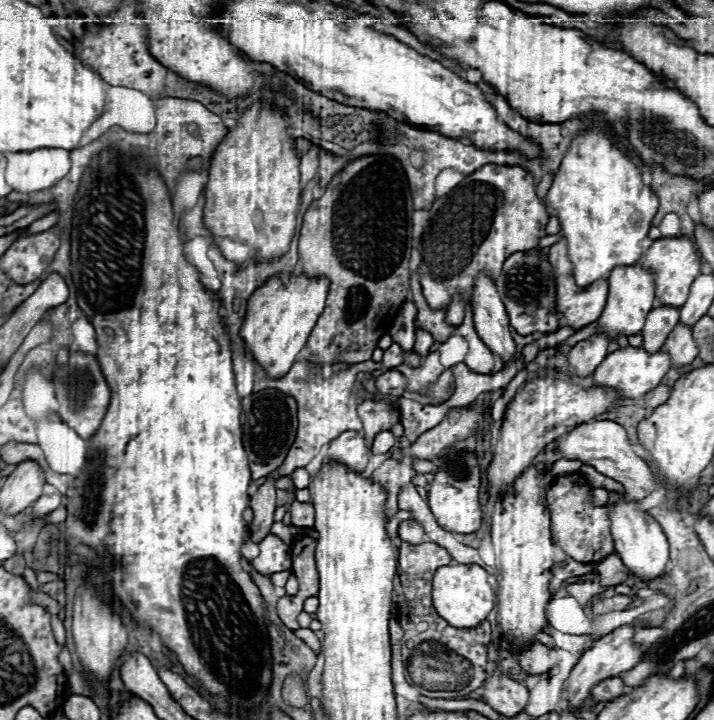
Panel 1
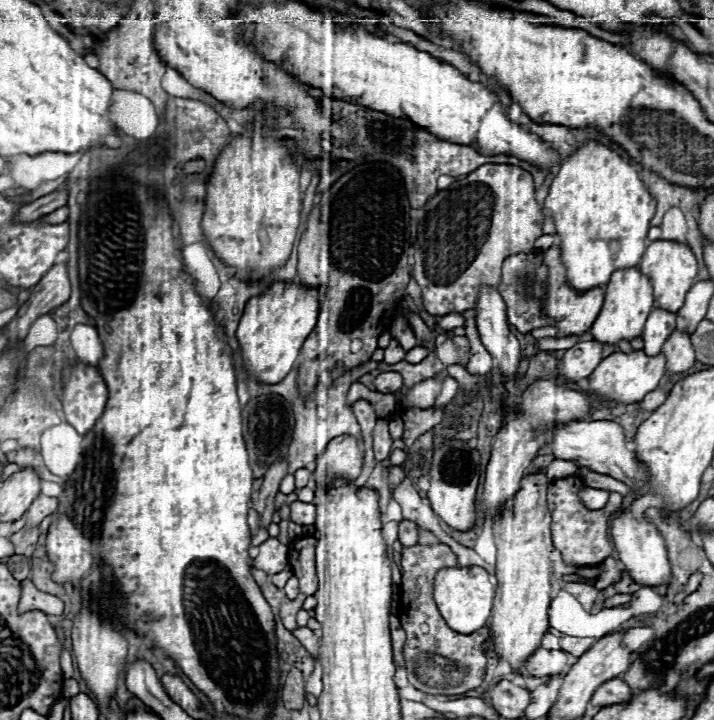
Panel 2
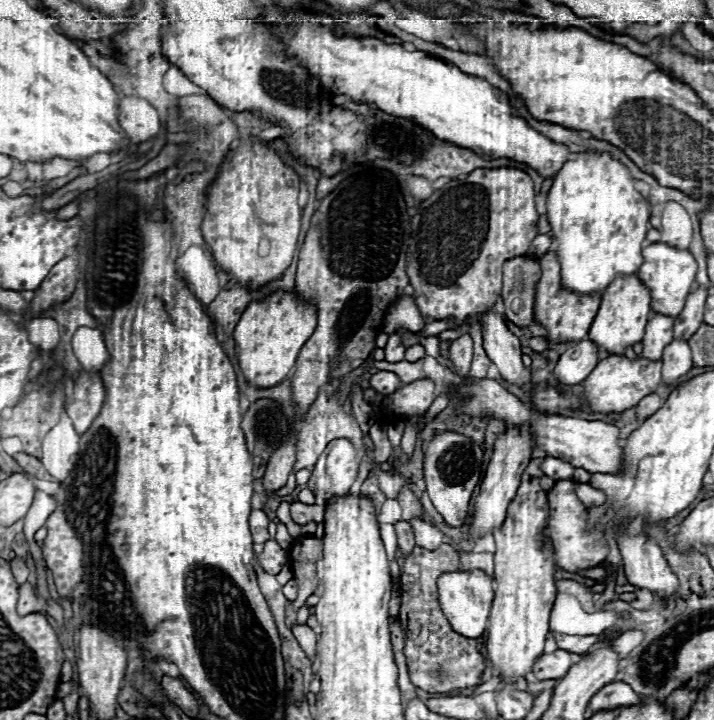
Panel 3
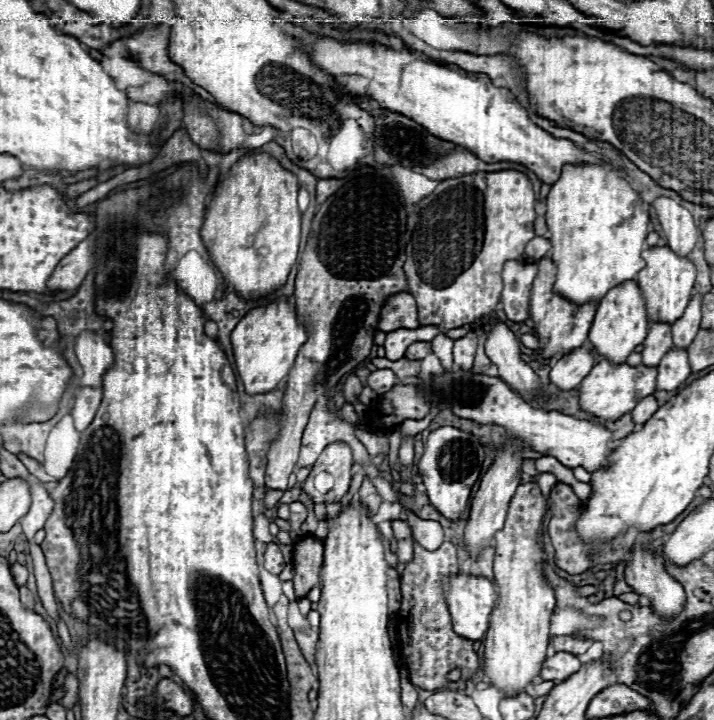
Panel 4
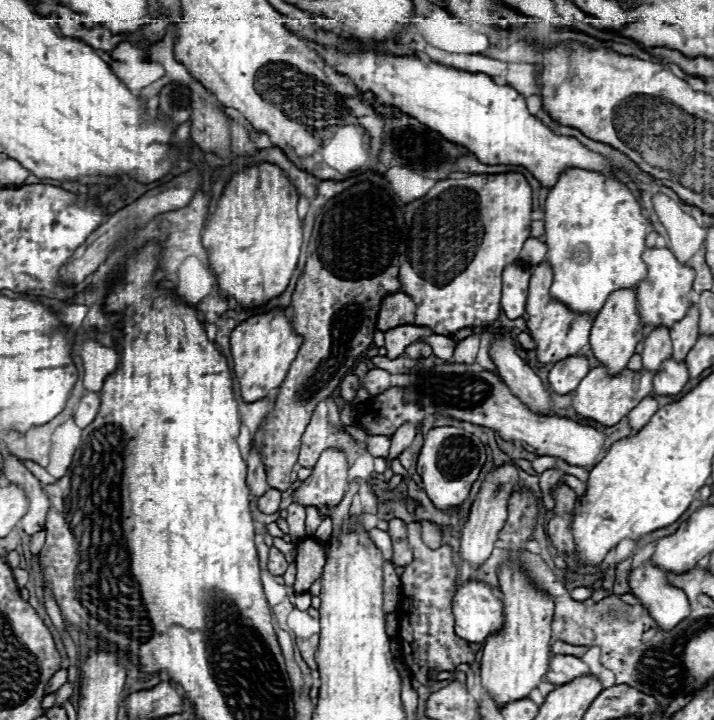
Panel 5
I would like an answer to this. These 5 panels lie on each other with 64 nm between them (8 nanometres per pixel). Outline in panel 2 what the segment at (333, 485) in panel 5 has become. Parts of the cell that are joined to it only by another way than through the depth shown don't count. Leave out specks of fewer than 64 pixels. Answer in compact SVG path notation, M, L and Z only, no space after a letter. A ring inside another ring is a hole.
M354 436L334 438L318 461L313 473L316 486L332 488L334 480L354 482L362 472L362 448Z

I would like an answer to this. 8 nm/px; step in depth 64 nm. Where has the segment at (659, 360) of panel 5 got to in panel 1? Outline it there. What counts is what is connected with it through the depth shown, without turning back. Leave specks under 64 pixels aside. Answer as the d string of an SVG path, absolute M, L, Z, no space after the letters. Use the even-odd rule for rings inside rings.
M672 306L652 308L652 312L646 316L646 324L640 332L644 338L644 350L648 354L654 354L662 348L664 340L678 324L678 314L680 314L678 308L672 308Z

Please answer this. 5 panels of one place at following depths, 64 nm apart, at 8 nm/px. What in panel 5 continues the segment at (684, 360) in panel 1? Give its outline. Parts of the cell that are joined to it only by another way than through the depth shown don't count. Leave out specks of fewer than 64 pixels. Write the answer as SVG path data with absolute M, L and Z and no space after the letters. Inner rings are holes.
M666 360L664 368L654 374L654 396L676 396L678 392L682 392L684 384L688 382L688 370L684 362L676 362L676 360Z

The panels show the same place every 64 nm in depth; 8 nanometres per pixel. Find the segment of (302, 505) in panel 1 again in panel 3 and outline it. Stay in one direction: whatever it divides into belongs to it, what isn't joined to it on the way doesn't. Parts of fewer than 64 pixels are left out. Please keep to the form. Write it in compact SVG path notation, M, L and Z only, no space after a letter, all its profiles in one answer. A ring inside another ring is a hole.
M292 502L290 504L290 512L292 512L292 520L296 524L306 524L306 522L321 522L324 517L324 507L321 505L302 504L302 502Z

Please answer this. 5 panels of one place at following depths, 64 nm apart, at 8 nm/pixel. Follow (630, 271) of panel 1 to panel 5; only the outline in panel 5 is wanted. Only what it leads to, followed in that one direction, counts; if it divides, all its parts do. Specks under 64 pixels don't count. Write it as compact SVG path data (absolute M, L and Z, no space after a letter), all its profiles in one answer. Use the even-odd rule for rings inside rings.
M612 292L612 296L608 298L608 304L604 304L604 308L598 312L592 332L590 332L590 346L594 356L600 360L600 364L608 370L610 376L616 376L620 372L624 372L624 368L628 366L628 360L634 356L634 348L636 344L642 340L644 336L644 326L638 318L638 310L636 310L636 292Z

